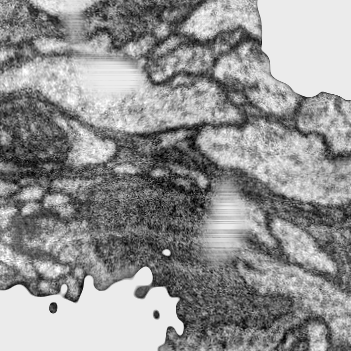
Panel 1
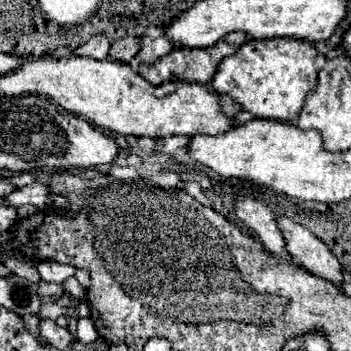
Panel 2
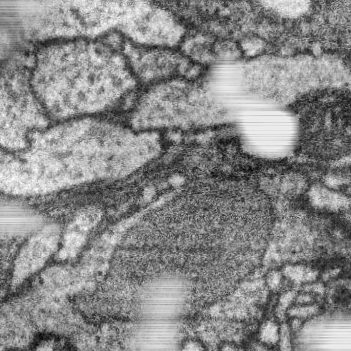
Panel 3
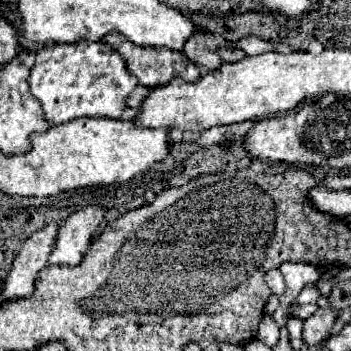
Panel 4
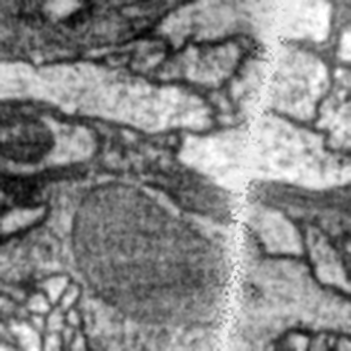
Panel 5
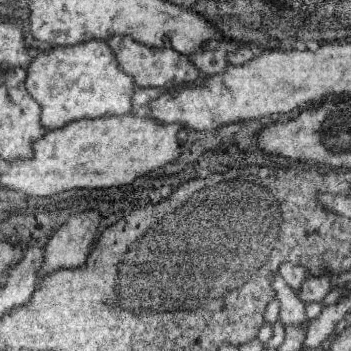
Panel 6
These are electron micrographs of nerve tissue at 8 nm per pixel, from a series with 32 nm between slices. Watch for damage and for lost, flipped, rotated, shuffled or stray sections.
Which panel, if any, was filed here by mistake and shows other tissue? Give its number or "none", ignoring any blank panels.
none

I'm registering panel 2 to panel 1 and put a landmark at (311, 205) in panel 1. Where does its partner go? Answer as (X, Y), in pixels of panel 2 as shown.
(313, 202)

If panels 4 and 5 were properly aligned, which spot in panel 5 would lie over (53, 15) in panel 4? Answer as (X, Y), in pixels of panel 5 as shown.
(302, 16)

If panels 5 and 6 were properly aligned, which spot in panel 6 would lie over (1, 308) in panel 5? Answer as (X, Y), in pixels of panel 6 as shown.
(347, 297)

